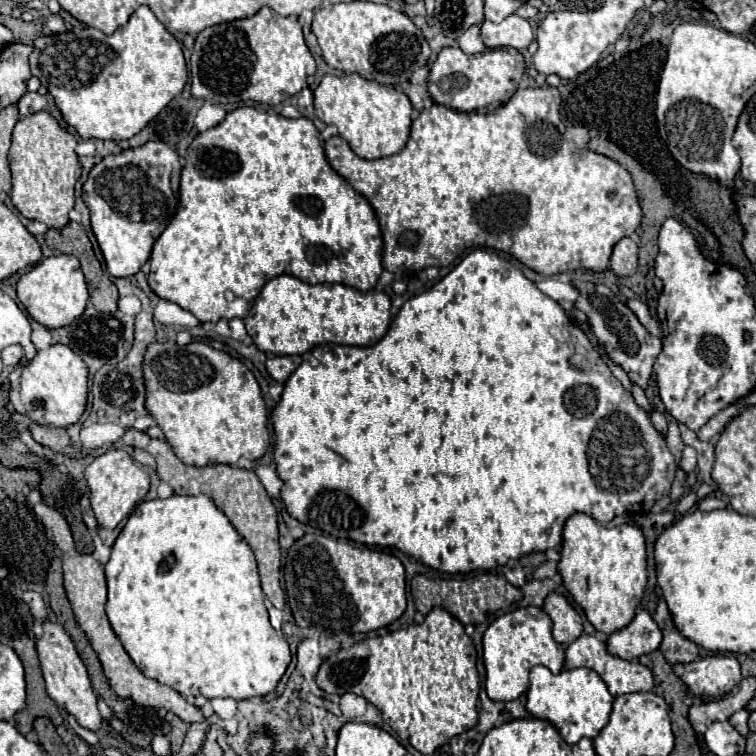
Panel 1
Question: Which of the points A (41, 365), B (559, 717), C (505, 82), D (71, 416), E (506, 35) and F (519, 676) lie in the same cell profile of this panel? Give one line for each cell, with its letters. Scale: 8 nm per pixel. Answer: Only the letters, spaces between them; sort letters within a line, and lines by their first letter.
A D
B
C
E
F

